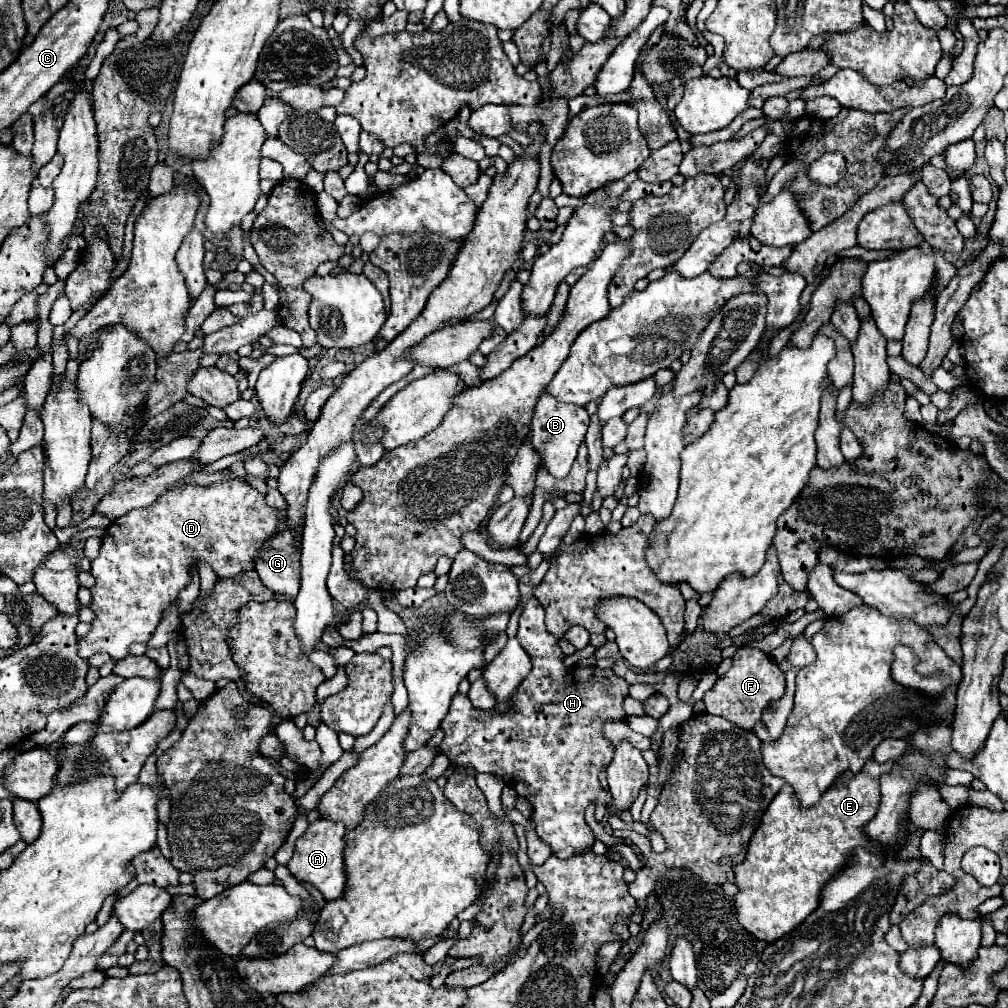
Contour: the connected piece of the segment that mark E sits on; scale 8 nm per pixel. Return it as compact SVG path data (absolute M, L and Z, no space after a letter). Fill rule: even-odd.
M867 761L861 773L843 773L825 793L823 797L811 807L811 809L801 809L795 797L795 791L785 785L767 811L763 813L761 823L757 825L749 845L747 845L747 855L743 863L735 865L735 885L739 887L739 893L735 895L735 907L737 907L737 921L747 929L751 935L755 935L761 941L773 943L781 939L785 933L793 931L801 921L811 915L817 909L819 893L823 885L843 869L847 863L851 851L857 845L871 847L871 841L865 837L863 827L875 817L879 809L879 775L883 775L887 769L893 767L893 761L887 761L879 765L877 761Z

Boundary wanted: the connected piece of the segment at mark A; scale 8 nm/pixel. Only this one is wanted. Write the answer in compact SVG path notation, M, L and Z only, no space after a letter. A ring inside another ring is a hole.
M317 819L309 823L307 831L297 839L293 857L287 863L287 869L297 881L311 883L325 901L337 899L345 889L345 869L343 869L343 847L345 847L345 827L343 823L331 823L325 819Z

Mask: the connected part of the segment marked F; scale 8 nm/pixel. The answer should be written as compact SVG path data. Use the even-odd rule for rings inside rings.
M741 647L733 655L733 667L725 673L723 679L715 681L715 685L705 693L703 703L707 705L709 715L719 715L747 731L753 731L755 723L761 721L763 711L783 697L785 693L785 675L779 665L761 649Z

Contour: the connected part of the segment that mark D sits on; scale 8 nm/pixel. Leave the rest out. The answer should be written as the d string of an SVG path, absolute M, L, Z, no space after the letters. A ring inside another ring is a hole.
M239 477L207 487L185 485L181 489L171 489L153 505L131 509L123 517L115 519L103 535L99 557L91 563L95 585L91 587L89 607L95 613L95 619L91 623L91 631L85 637L79 637L79 657L89 659L99 651L107 651L113 661L125 659L131 643L149 641L161 621L163 611L173 605L179 591L191 581L191 569L197 567L199 559L207 561L217 577L235 577L249 571L253 569L253 557L257 555L259 545L277 533L279 523L279 513L267 507L263 497Z

